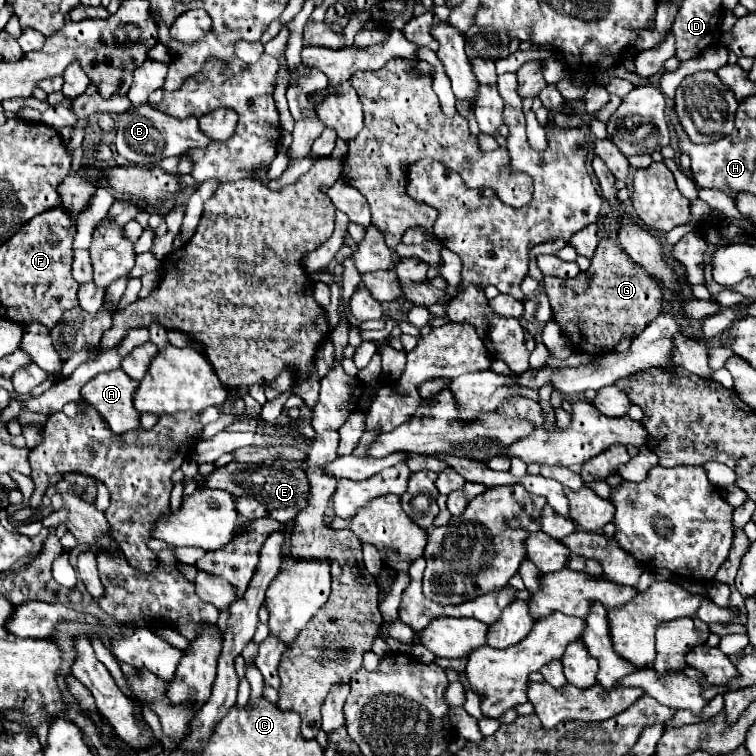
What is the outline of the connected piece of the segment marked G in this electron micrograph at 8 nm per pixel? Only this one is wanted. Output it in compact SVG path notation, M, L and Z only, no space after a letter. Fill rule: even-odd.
M608 239L598 245L590 267L587 271L581 271L578 277L544 277L543 280L554 317L576 351L588 351L596 355L608 353L622 341L622 337L628 333L640 335L640 331L660 315L662 291L658 283Z

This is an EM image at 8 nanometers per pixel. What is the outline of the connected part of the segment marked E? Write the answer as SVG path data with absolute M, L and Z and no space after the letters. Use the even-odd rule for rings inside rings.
M232 461L224 467L218 467L210 477L210 487L230 491L232 495L252 495L262 505L268 507L270 517L274 517L280 523L290 523L294 517L308 507L308 495L310 495L310 483L306 479L304 469L288 469L284 463L276 461L262 461L262 463L240 463Z

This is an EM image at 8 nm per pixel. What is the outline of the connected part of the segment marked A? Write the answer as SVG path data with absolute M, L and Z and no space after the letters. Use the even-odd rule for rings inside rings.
M122 369L98 373L82 387L82 399L104 417L116 435L122 435L140 427L140 413L132 403L136 387L138 381L132 381Z

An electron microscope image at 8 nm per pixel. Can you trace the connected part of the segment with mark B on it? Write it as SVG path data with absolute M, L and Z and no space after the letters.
M140 105L136 109L120 113L118 125L116 125L116 141L114 141L116 153L130 163L158 163L166 157L182 155L188 149L204 147L208 143L212 141L208 141L208 137L200 133L196 117L188 117L180 121L174 117L168 117L166 113L160 113L150 105Z

